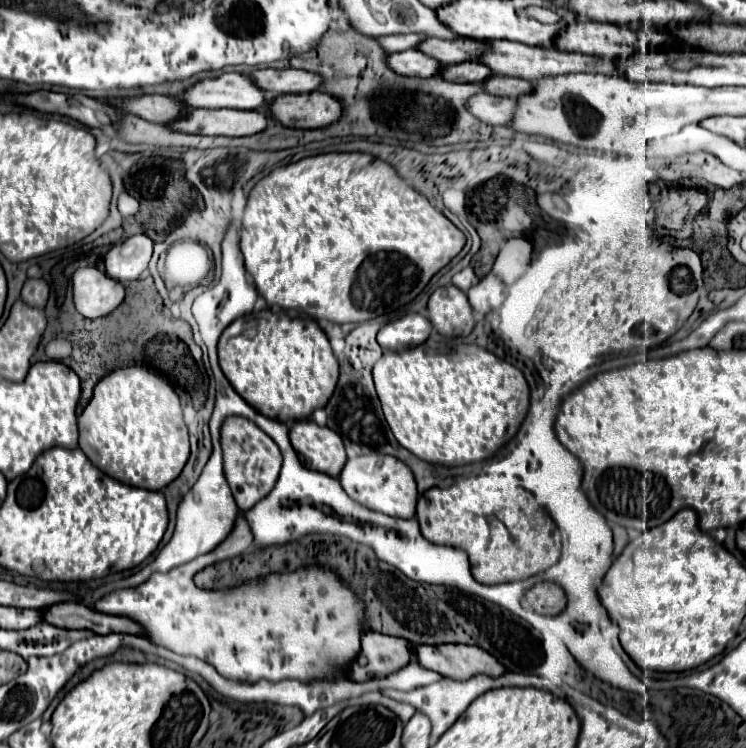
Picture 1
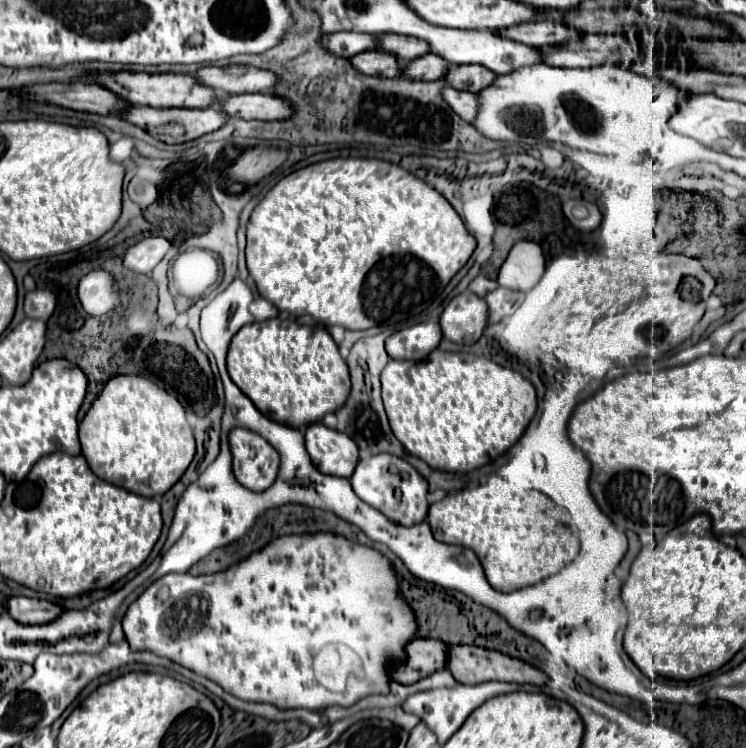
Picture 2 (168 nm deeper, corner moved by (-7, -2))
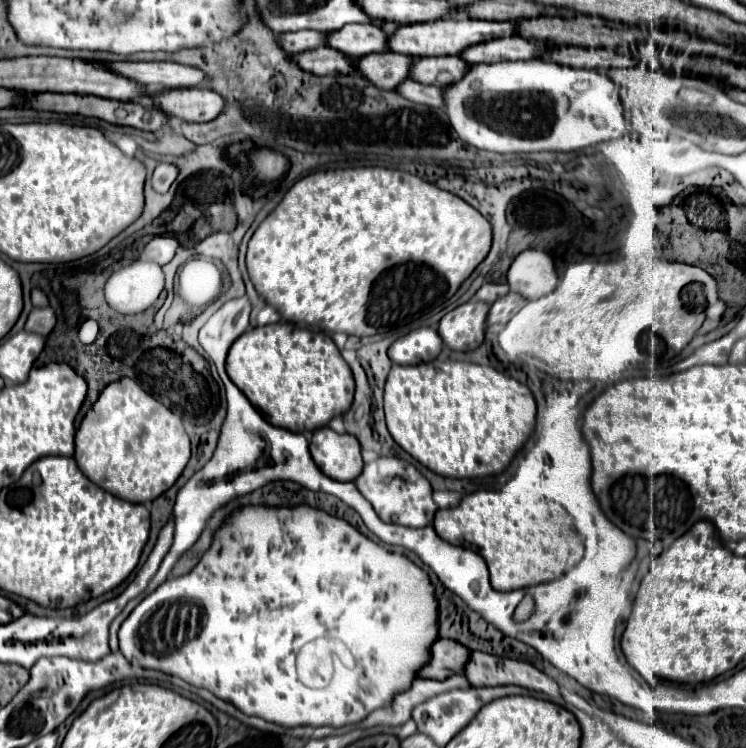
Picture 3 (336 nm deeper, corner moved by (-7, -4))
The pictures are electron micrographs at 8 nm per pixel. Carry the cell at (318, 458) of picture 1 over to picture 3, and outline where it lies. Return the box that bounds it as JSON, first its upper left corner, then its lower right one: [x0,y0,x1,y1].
[310,426,364,482]

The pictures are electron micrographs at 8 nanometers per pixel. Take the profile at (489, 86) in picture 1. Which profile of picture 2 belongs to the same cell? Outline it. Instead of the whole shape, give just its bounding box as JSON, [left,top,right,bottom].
[446,66,496,92]

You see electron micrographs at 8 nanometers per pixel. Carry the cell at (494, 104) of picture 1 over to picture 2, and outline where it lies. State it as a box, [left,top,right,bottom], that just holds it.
[442,88,480,122]

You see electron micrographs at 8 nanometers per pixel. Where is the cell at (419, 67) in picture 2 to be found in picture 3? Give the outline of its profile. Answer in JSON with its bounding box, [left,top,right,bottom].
[354,52,412,90]

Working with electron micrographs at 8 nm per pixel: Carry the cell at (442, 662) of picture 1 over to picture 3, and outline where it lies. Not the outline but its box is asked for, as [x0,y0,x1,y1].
[464,652,560,698]

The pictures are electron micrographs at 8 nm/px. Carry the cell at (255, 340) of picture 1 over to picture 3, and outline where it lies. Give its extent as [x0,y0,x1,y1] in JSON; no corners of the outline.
[226,322,354,432]

